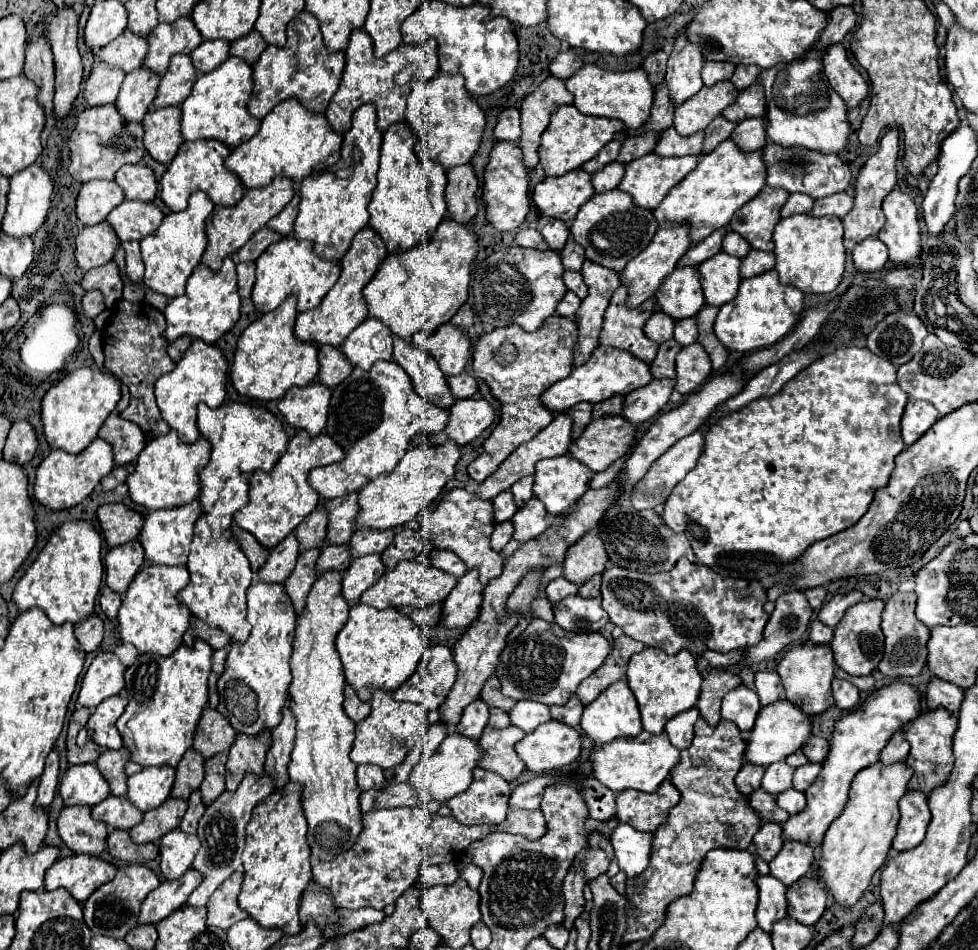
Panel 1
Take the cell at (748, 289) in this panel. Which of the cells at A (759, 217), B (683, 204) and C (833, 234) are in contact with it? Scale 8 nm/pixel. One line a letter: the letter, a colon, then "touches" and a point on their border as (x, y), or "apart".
A: touches (762, 250)
B: apart
C: touches (778, 277)

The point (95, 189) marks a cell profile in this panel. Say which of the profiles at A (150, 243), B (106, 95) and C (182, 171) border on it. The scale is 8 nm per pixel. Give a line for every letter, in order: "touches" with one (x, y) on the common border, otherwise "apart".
A: apart
B: apart
C: apart

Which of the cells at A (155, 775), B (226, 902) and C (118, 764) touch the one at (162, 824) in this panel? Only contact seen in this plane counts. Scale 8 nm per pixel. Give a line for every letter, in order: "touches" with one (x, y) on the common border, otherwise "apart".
A: touches (157, 806)
B: apart
C: apart

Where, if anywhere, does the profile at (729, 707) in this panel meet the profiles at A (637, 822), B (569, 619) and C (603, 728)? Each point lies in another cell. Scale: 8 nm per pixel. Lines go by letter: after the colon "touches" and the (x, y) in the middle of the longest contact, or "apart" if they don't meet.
A: apart
B: apart
C: apart

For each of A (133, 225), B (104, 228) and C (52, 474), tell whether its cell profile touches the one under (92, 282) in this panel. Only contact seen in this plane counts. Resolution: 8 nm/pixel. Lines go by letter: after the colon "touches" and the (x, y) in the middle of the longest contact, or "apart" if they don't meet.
A: apart
B: touches (98, 266)
C: apart

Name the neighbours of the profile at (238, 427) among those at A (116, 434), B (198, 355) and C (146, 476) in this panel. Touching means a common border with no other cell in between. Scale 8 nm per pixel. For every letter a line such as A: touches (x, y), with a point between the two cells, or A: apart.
A: apart
B: touches (197, 411)
C: touches (205, 465)

